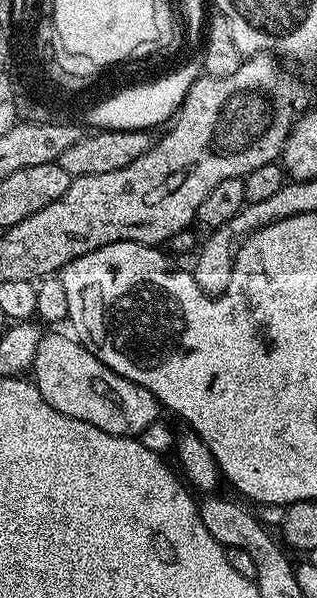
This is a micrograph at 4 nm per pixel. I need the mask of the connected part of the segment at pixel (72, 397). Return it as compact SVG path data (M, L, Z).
M51 332L41 335L32 367L35 386L50 406L118 437L139 437L144 428L159 421L160 404L145 387L114 373L75 337Z

